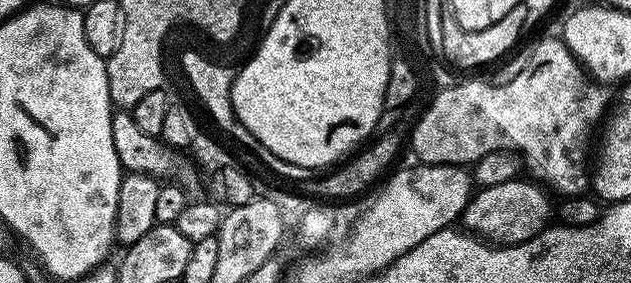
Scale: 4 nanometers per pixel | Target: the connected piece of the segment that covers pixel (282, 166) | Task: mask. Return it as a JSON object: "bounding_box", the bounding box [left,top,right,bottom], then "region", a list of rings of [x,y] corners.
{"bounding_box":[182,51,319,181],"region":[[[186,51],[182,55],[182,71],[186,74],[186,79],[190,82],[190,87],[194,90],[195,97],[206,106],[207,113],[214,118],[215,125],[228,138],[235,139],[264,170],[271,171],[278,179],[290,179],[289,181],[308,181],[309,179],[319,178],[319,168],[292,165],[288,161],[276,157],[276,153],[264,149],[264,145],[260,145],[260,141],[256,141],[256,137],[252,137],[252,133],[248,133],[248,129],[244,129],[242,122],[236,117],[234,106],[230,100],[230,86],[234,83],[235,77],[233,70],[229,71],[224,64],[213,63],[212,60],[205,59],[204,56],[197,55],[194,51]]]}

